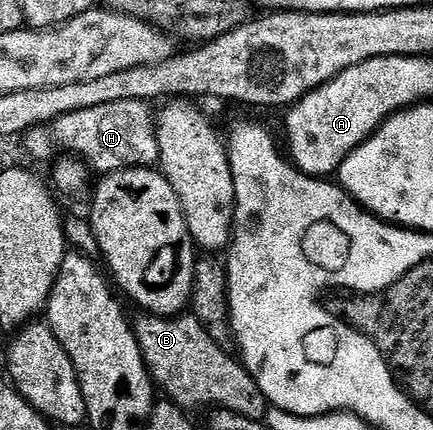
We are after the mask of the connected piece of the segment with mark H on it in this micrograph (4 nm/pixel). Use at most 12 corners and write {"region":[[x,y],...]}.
{"region":[[146,101],[75,110],[23,137],[37,160],[53,144],[94,173],[160,161]]}

